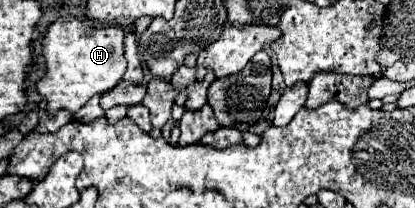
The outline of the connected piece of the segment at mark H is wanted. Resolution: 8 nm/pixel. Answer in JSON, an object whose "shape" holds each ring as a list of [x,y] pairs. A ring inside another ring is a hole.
{"shape":[[[62,16],[48,28],[42,54],[46,58],[46,76],[38,82],[38,92],[46,100],[50,116],[58,110],[76,114],[92,96],[110,92],[126,72],[124,30],[120,26],[88,28],[74,16]]]}

